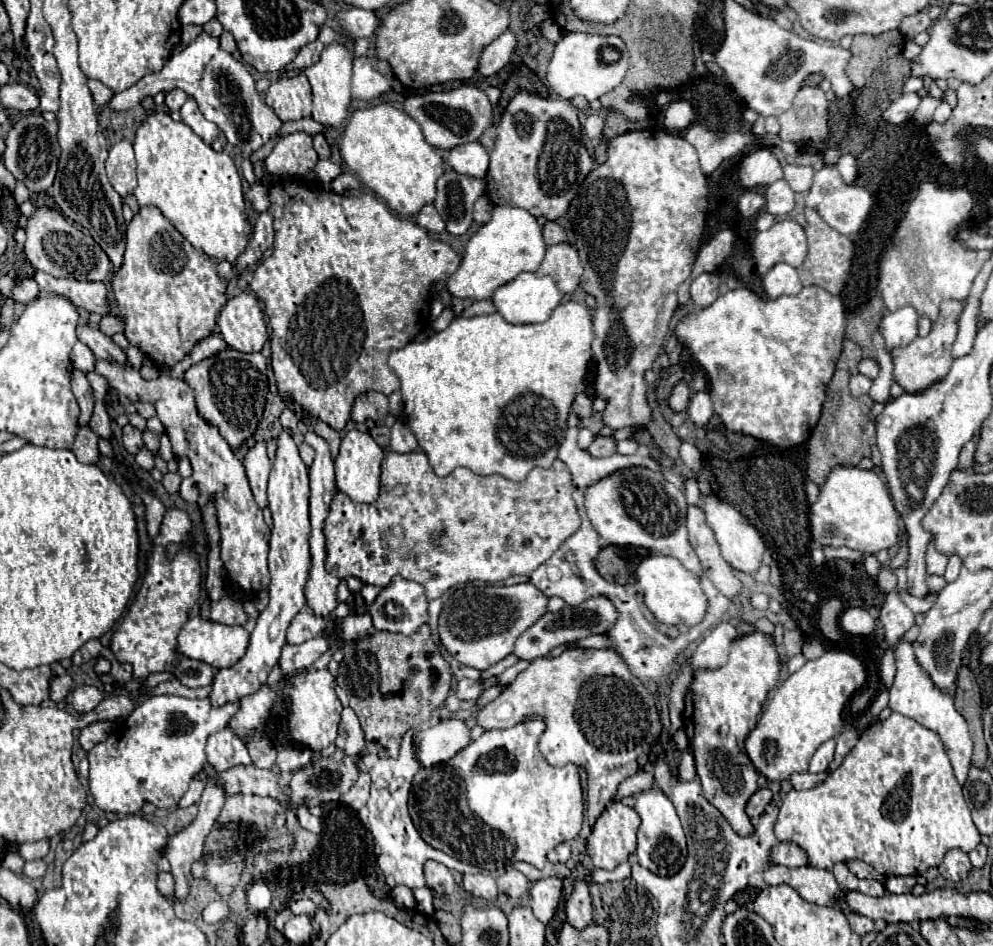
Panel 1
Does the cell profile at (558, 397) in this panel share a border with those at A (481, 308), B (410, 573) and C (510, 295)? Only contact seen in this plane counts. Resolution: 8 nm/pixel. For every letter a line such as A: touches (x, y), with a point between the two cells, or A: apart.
A: touches (477, 315)
B: touches (482, 474)
C: touches (528, 322)

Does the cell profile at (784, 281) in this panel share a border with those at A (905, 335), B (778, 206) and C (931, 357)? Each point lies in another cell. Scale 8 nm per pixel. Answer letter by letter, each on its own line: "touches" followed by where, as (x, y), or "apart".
A: apart
B: apart
C: apart

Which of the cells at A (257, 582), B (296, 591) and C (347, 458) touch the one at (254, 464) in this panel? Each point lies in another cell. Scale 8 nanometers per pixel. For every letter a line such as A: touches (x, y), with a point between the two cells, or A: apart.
A: touches (250, 488)
B: touches (267, 484)
C: apart

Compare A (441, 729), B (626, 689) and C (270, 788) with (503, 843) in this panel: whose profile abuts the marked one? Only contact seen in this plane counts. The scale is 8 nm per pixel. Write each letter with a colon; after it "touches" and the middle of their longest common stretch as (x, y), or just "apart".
A: touches (449, 758)
B: touches (544, 756)
C: apart

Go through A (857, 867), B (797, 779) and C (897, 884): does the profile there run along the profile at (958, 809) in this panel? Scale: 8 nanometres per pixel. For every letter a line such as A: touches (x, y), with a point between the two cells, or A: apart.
A: touches (868, 864)
B: touches (813, 786)
C: touches (900, 875)

